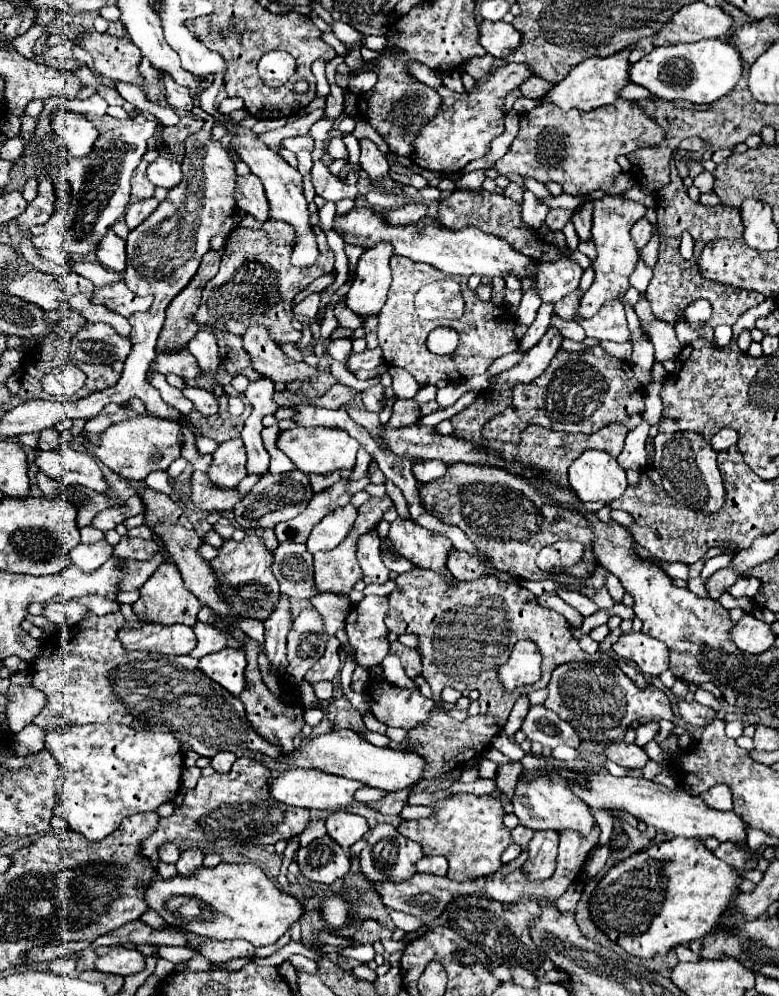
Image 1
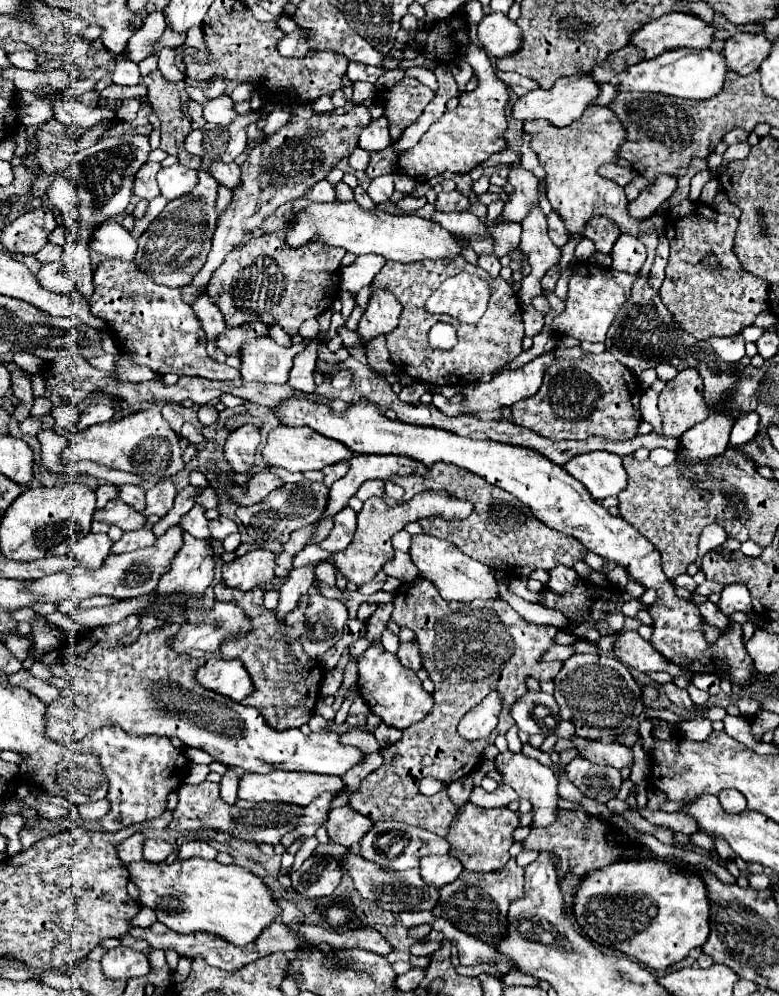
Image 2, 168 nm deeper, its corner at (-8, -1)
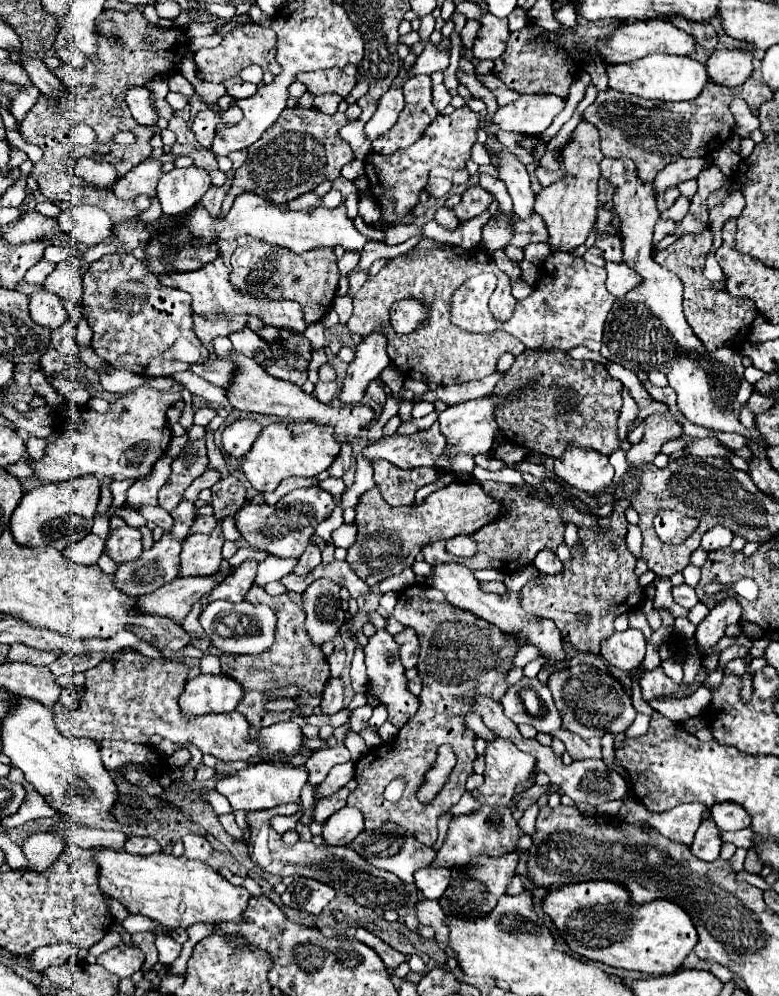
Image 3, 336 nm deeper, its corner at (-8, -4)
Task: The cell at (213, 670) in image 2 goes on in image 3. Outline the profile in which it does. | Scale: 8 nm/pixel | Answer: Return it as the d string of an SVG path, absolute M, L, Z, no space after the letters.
M199 674L187 682L179 706L187 716L231 712L241 702L243 694L243 686L225 674Z

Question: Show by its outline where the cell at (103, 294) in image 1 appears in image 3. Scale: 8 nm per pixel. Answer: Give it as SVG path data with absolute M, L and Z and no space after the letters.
M115 252L91 262L89 270L83 274L83 304L85 318L93 330L93 350L115 368L151 378L173 376L177 372L191 370L193 364L207 362L209 350L199 342L193 332L193 310L187 292L159 286L159 278L151 274L147 266L131 252Z

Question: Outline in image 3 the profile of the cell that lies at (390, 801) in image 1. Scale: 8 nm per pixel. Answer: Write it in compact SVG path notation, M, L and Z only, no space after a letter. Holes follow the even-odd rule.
M413 584L399 592L393 616L403 626L413 628L421 642L417 662L419 678L423 680L423 690L419 694L421 708L399 730L397 742L383 742L379 748L371 748L365 758L357 760L357 788L349 794L347 806L363 812L365 828L369 830L379 828L385 822L395 822L407 828L425 846L433 846L437 840L437 818L459 802L465 792L465 780L473 774L473 760L477 758L473 742L477 734L465 724L465 716L473 712L471 702L475 702L475 696L479 694L487 694L501 702L503 692L511 686L507 682L507 674L513 668L513 658L519 648L497 626L487 624L483 618L475 618L475 614L467 610L451 606L443 594L429 584ZM441 744L449 744L453 748L457 764L439 794L431 802L419 802L417 792L425 784L425 772L433 768L437 748ZM395 776L405 776L407 788L403 798L393 804L385 800L383 792Z

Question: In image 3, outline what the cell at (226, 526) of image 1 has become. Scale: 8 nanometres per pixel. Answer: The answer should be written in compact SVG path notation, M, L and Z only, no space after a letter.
M197 516L197 520L191 526L191 532L197 534L211 534L211 530L215 530L217 520L213 516Z

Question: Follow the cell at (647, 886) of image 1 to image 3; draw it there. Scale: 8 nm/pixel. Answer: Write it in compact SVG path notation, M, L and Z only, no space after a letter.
M589 880L561 886L545 896L543 910L569 948L579 956L651 976L677 972L685 956L695 948L695 942L699 942L691 916L679 904L657 898L655 902L635 906L631 894L627 894L619 882Z

